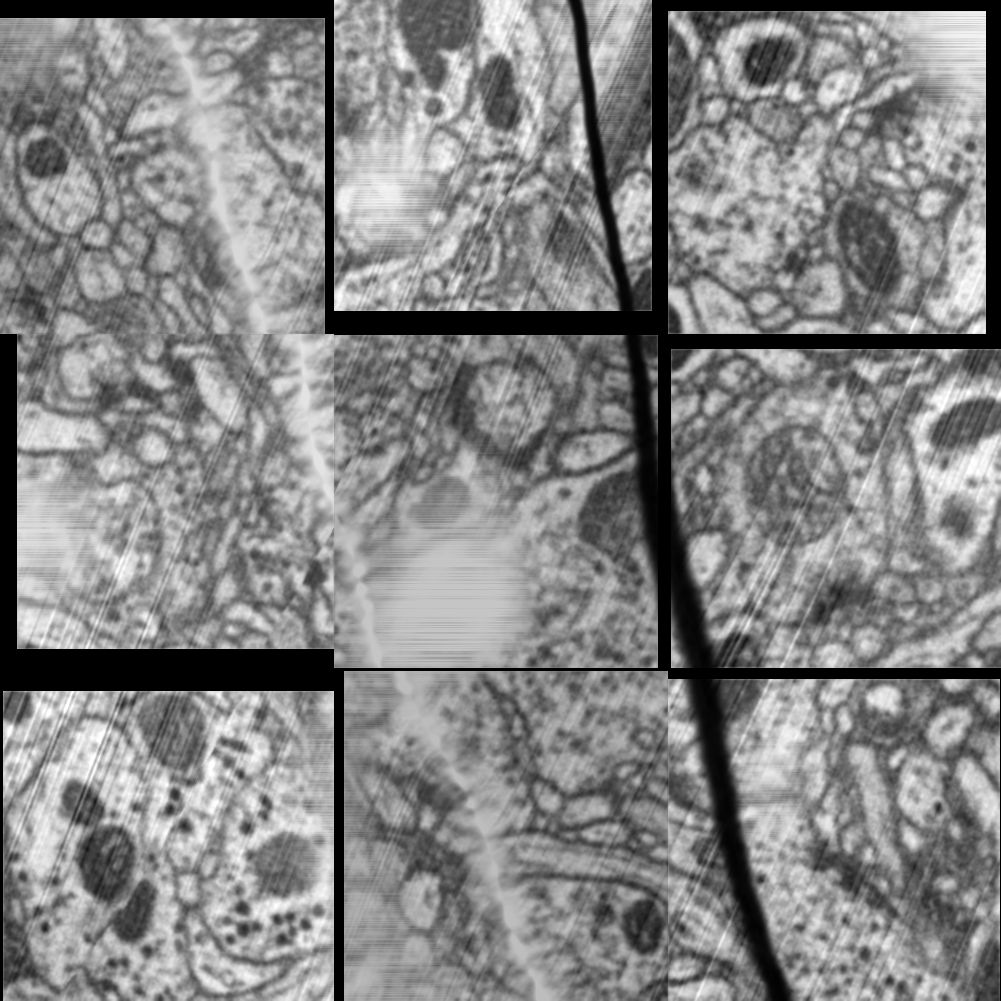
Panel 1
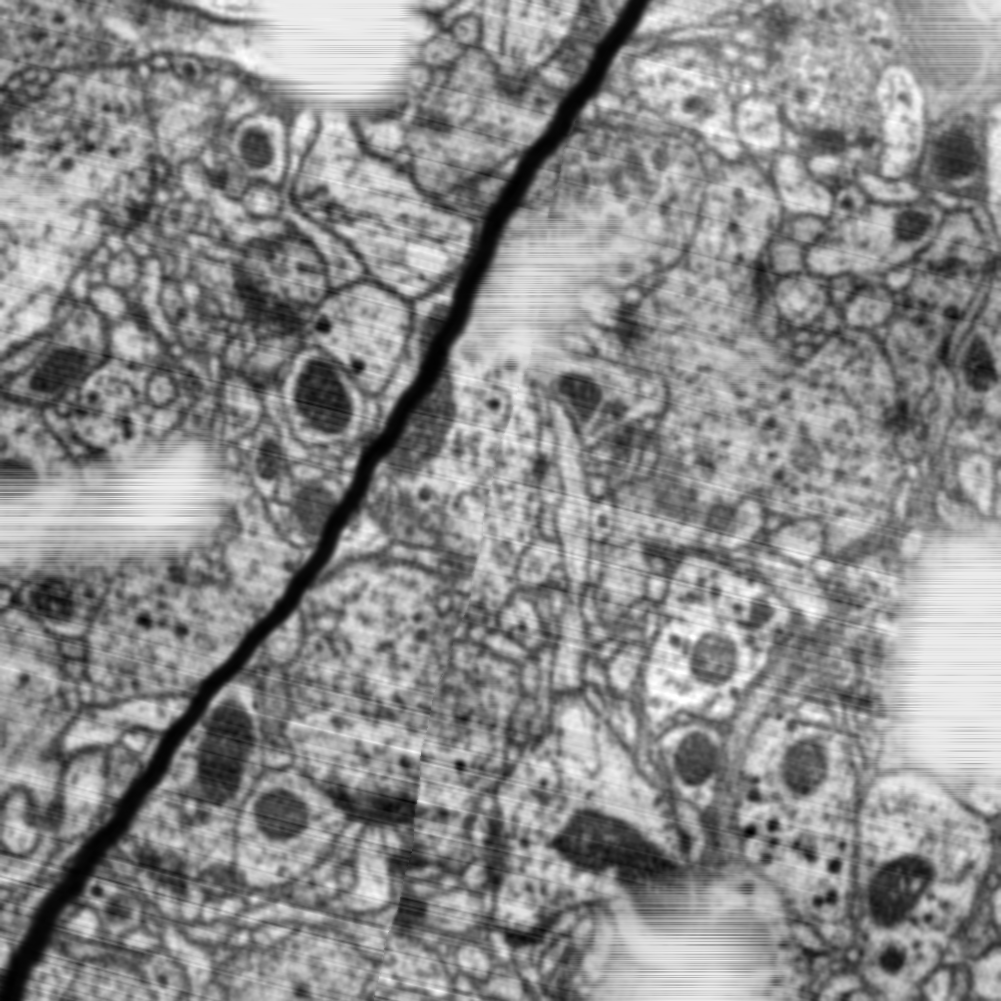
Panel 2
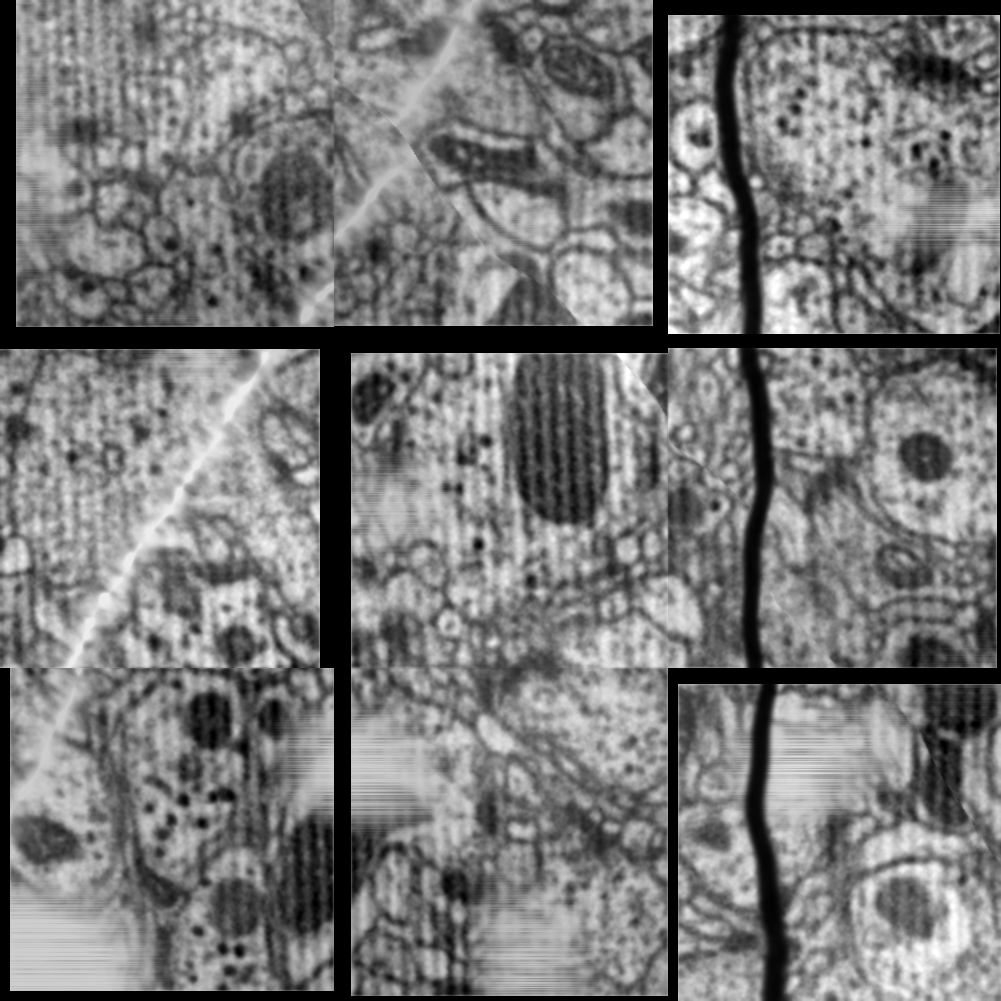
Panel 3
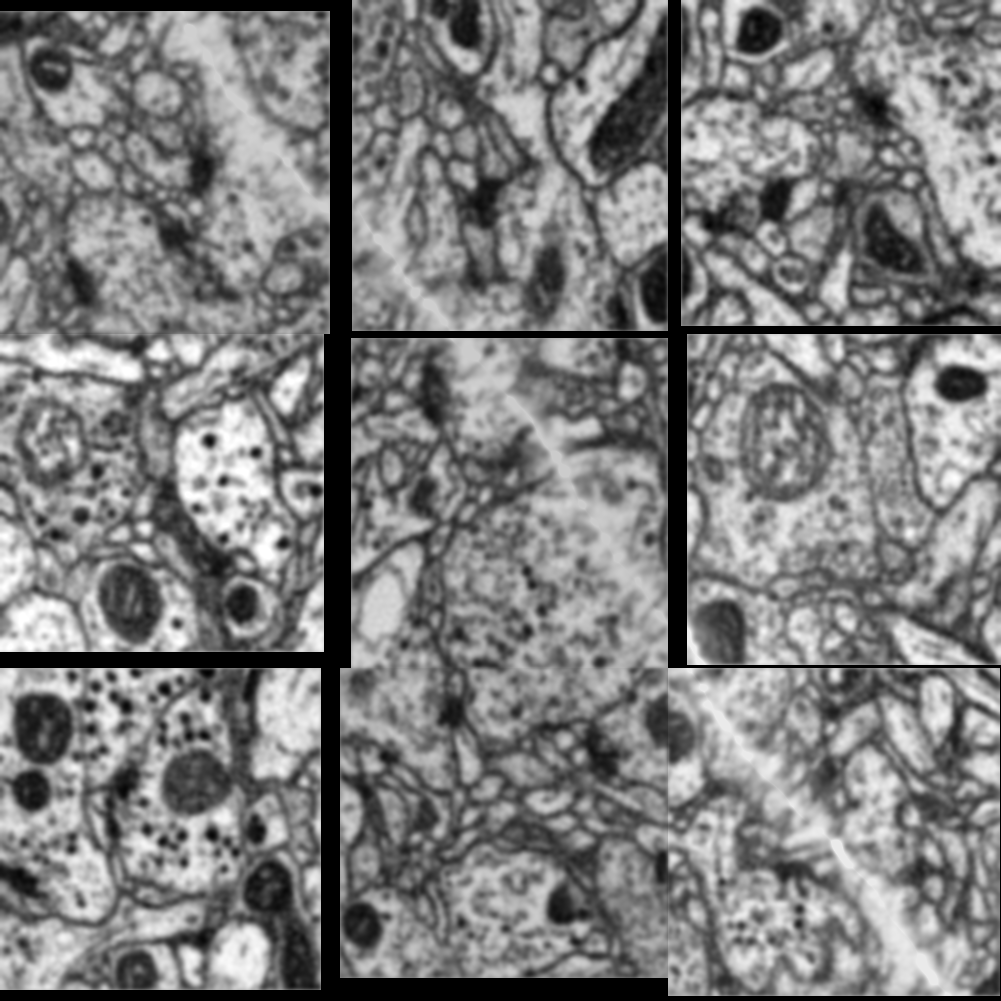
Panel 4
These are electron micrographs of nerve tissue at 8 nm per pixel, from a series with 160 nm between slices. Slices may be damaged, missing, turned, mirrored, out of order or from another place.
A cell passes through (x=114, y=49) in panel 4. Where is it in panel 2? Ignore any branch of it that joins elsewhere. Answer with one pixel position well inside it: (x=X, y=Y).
(x=901, y=192)

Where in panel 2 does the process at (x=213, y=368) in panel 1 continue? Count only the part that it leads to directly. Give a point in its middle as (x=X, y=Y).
(x=747, y=518)

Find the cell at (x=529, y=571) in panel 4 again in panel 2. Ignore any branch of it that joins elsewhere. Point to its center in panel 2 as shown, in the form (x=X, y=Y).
(x=392, y=705)

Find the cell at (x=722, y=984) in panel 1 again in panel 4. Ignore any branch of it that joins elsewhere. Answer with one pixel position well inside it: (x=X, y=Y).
(x=578, y=967)

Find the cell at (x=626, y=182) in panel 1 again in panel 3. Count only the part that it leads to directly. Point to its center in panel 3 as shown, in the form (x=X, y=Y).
(x=592, y=295)

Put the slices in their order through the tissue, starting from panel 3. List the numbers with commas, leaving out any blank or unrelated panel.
3, 2, 4, 1

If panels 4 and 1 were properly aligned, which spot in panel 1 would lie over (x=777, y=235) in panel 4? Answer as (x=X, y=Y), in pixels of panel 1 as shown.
(x=776, y=280)

